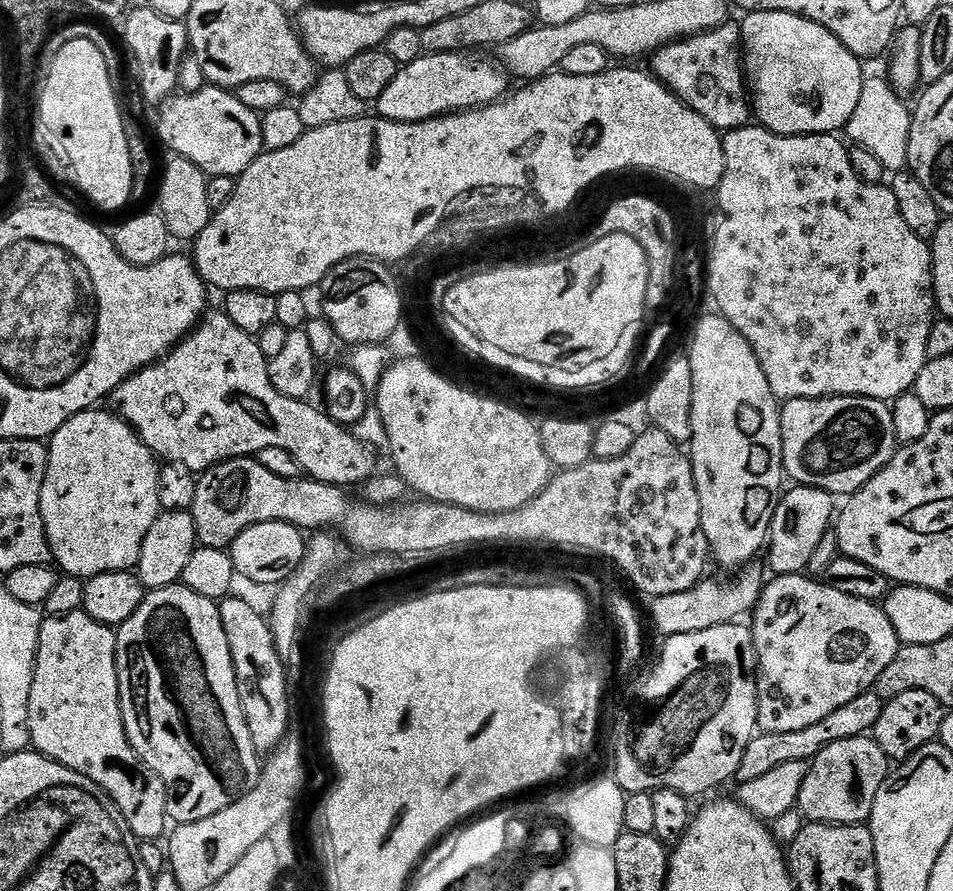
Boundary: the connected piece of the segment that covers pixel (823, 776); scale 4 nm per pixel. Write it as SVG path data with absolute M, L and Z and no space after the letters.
M855 736L826 746L808 764L798 805L805 821L817 824L862 824L872 819L874 798L890 771L888 756L871 736Z

